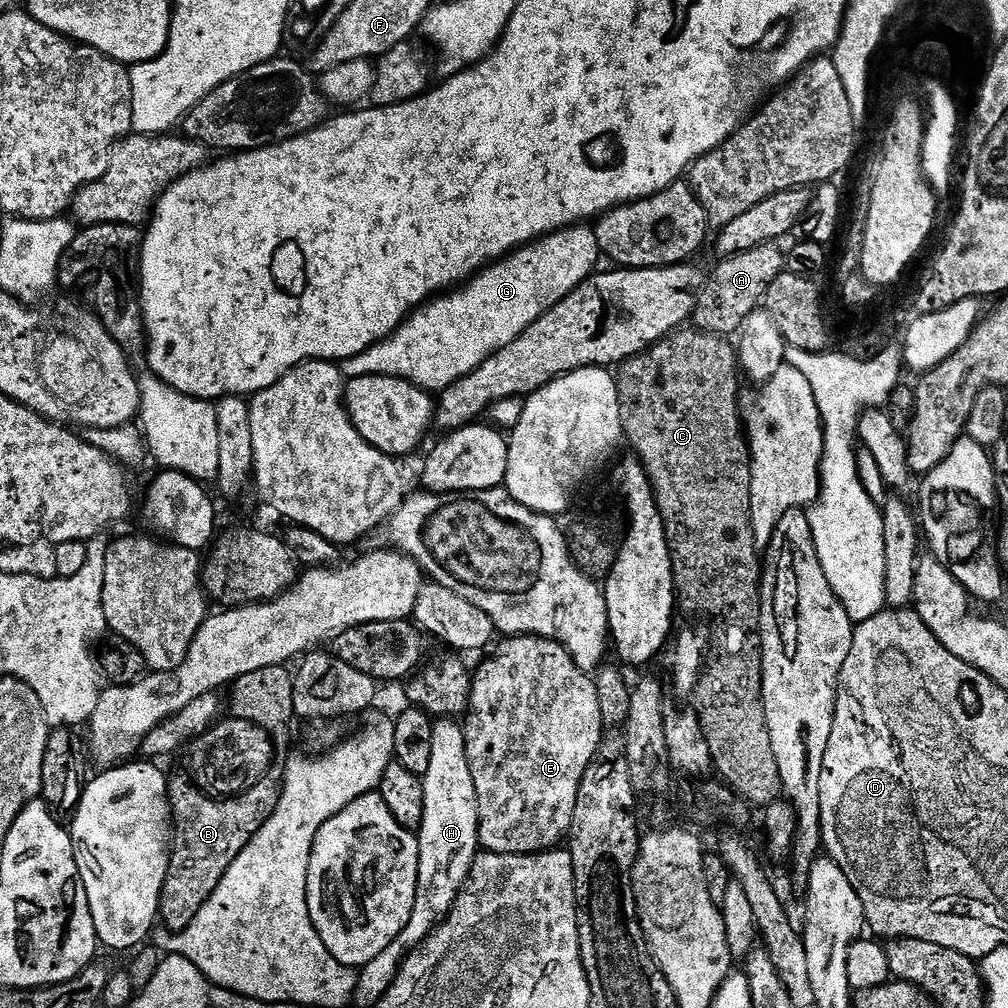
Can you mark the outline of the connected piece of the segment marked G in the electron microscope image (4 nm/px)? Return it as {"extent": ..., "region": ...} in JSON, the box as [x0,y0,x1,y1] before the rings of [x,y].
{"extent":[355,226,602,390],"region":[[[564,226],[545,235],[539,242],[523,245],[499,262],[475,273],[463,286],[447,294],[437,295],[431,302],[413,311],[387,340],[355,357],[355,371],[360,374],[399,376],[401,380],[410,380],[425,390],[443,390],[470,374],[497,348],[505,348],[507,344],[517,340],[532,323],[540,319],[549,307],[548,296],[557,295],[556,288],[577,288],[583,280],[597,271],[596,263],[599,260],[602,260],[602,253],[591,227]]]}

